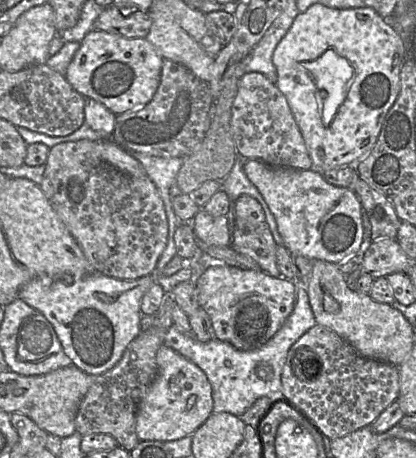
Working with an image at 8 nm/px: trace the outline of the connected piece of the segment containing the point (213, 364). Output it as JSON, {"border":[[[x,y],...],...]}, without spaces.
{"border":[[[295,276],[290,280],[295,286],[294,307],[280,329],[262,347],[252,351],[241,351],[228,342],[213,337],[208,342],[198,341],[191,333],[182,333],[176,326],[171,326],[163,340],[163,344],[174,349],[206,374],[213,397],[213,412],[228,412],[241,417],[247,409],[260,397],[277,398],[281,395],[281,373],[290,347],[316,321],[309,304],[306,285],[300,284]]]}

